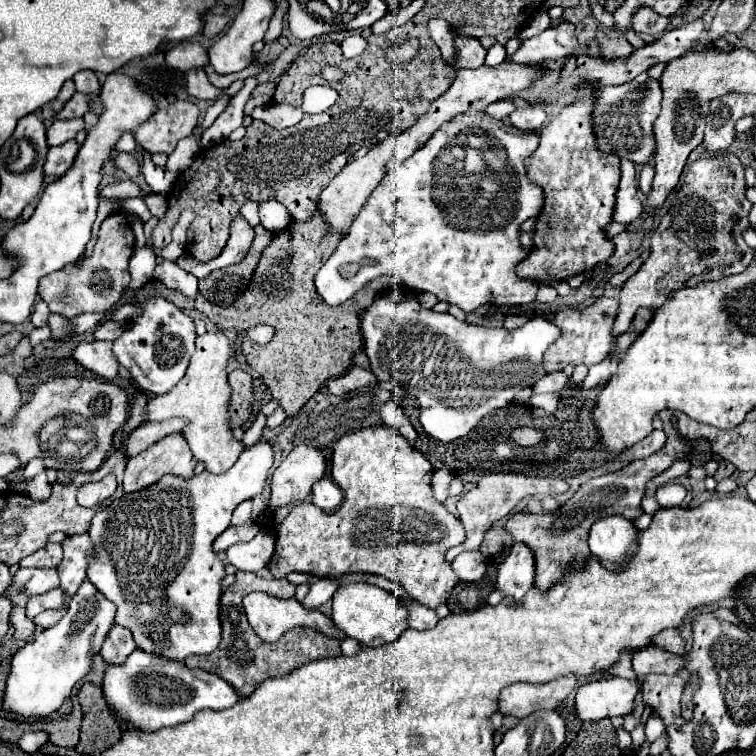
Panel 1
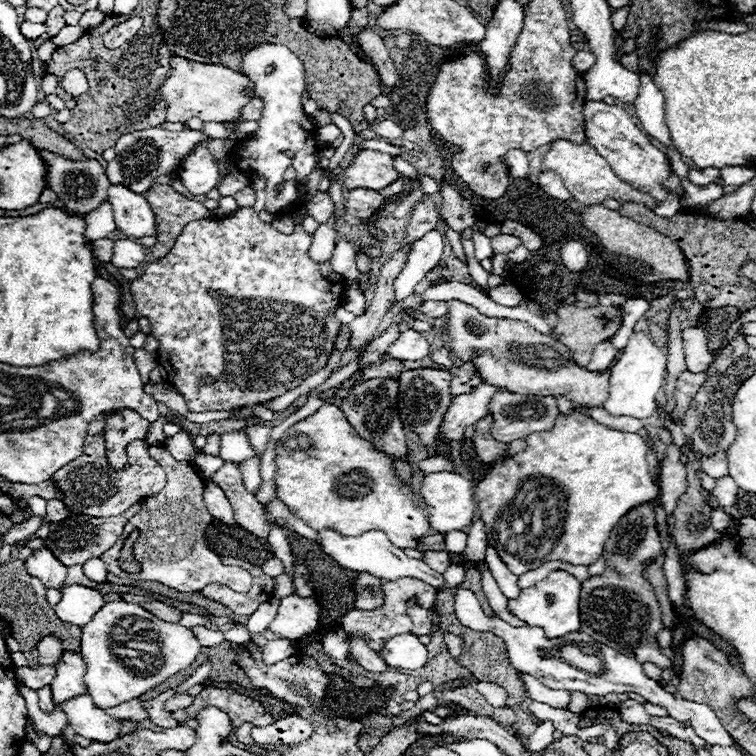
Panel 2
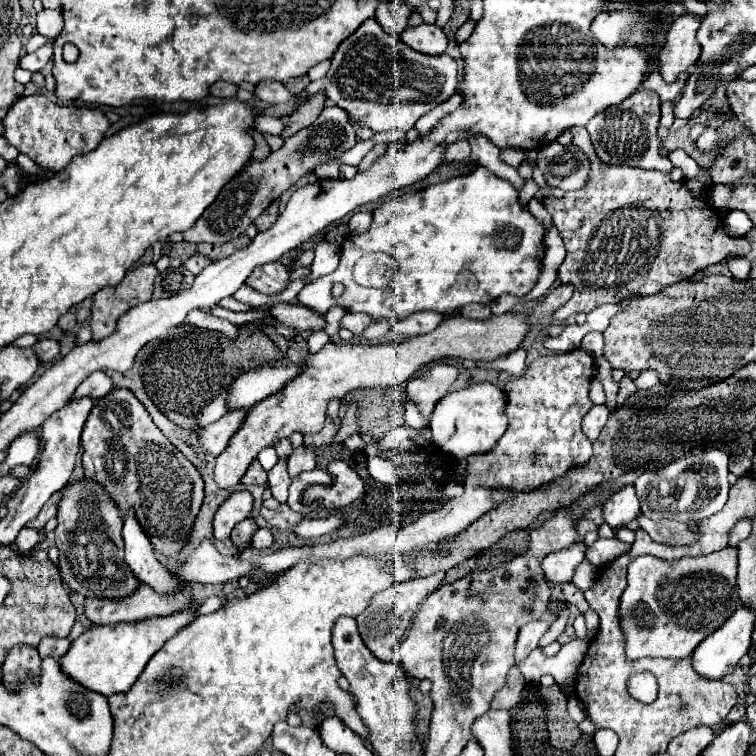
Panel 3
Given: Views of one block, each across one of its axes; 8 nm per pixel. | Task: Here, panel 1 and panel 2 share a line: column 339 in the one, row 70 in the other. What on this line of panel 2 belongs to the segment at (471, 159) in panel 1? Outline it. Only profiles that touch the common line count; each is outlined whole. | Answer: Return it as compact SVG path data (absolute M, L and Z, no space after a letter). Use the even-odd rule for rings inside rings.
M260 44L254 50L250 50L242 60L244 74L256 84L256 96L264 100L264 110L260 118L260 130L248 138L242 140L236 146L234 162L242 172L256 170L262 176L266 176L266 210L280 212L288 210L296 202L298 194L298 180L306 178L312 170L316 170L316 128L308 120L308 116L302 110L302 94L306 90L304 80L304 64L302 60L284 44ZM286 168L296 168L296 180L284 180L282 174Z

